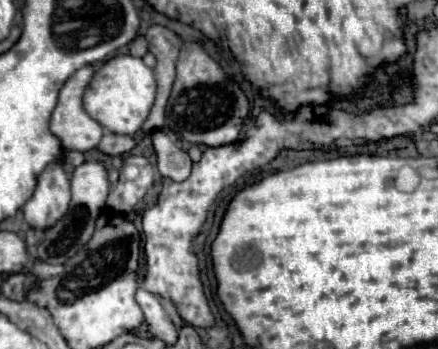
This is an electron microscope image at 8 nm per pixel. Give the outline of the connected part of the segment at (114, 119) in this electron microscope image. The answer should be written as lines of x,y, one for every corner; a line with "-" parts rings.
119,54
107,60
105,66
101,66
95,72
95,80
91,80
83,96
83,104
87,112
91,112
91,116
95,116
99,124
119,134
137,132
147,120
153,100
155,100
153,70
147,68
141,58
133,58
129,54

